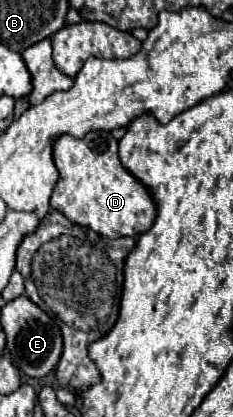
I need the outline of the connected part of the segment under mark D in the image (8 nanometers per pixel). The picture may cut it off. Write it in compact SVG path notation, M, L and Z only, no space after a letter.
M89 132L85 138L59 136L53 144L53 160L59 170L59 180L51 194L51 208L71 222L105 238L137 238L153 226L155 202L147 188L121 166L117 140L111 132Z

